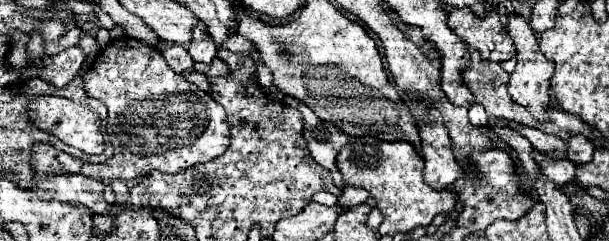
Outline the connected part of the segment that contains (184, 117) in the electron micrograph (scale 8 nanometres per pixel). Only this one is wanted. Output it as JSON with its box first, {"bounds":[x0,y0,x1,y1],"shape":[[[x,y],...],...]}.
{"bounds":[32,37,230,183],"shape":[[[118,37],[110,41],[84,75],[86,93],[100,99],[108,107],[106,133],[112,139],[114,155],[98,165],[76,159],[52,145],[36,145],[32,165],[36,167],[36,183],[50,173],[82,173],[96,181],[136,179],[158,169],[162,173],[180,173],[192,165],[220,157],[230,145],[230,125],[224,109],[196,85],[174,73],[158,49],[130,39]]]}

